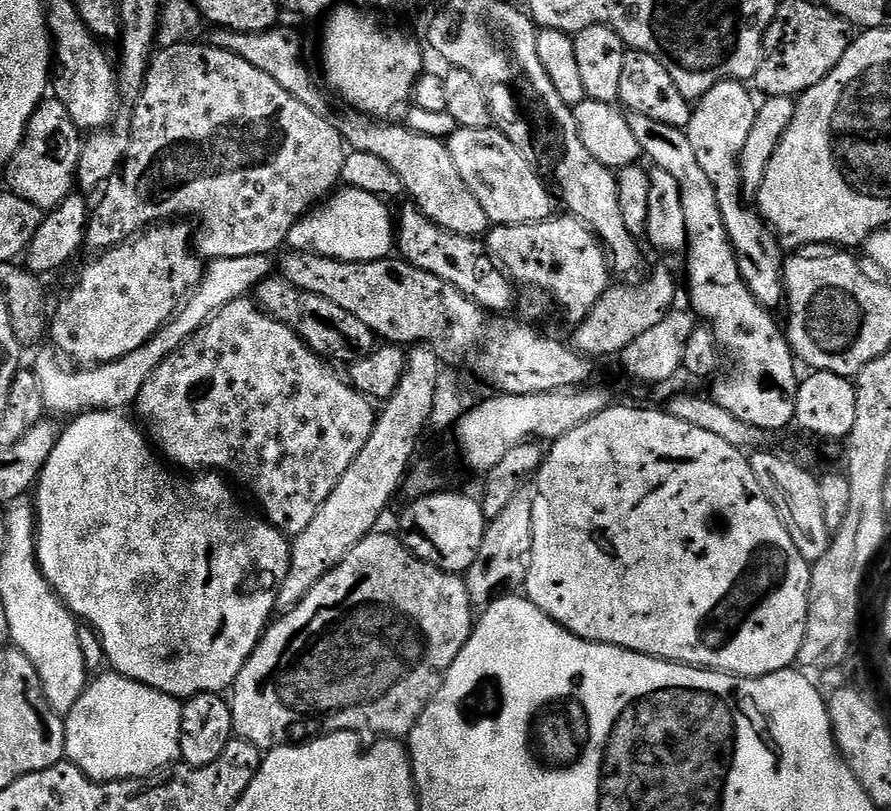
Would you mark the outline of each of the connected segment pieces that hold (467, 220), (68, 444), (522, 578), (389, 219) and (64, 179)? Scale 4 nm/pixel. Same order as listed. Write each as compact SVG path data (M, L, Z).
M348 115L352 116L337 119L335 125L351 151L374 154L382 158L382 162L388 163L390 170L402 178L404 192L412 195L409 196L411 203L420 208L426 218L459 236L480 238L489 231L490 221L486 210L482 210L482 202L474 198L462 174L458 174L458 166L454 166L454 158L443 139L415 132L412 128L399 128L396 124L388 124L392 122L381 122L371 116Z
M88 410L77 415L71 421L73 424L61 431L60 441L54 446L54 454L50 454L34 489L36 561L40 563L42 574L48 579L52 591L60 597L60 601L70 609L77 621L85 625L88 623L100 635L104 656L120 675L177 698L197 696L199 692L223 693L231 689L276 612L278 589L286 578L286 570L290 570L292 546L289 537L269 524L267 519L259 515L251 516L236 501L235 494L228 489L229 481L223 475L208 470L193 475L196 477L191 480L188 477L191 475L173 470L158 455L149 437L138 427L137 421L127 420L124 415L120 410Z
M524 486L518 494L514 494L514 498L510 498L502 514L489 519L482 546L478 546L478 558L474 558L468 567L466 579L473 605L487 606L501 596L519 593L528 577L533 546L534 492L531 487Z
M341 187L298 221L290 230L287 247L293 252L315 252L335 260L385 259L394 248L394 212L384 204L381 197L366 190Z
M59 102L45 103L30 118L24 143L7 166L7 191L26 198L26 202L39 208L56 208L67 196L73 195L77 187L76 171L83 149L81 129L68 117L62 105Z

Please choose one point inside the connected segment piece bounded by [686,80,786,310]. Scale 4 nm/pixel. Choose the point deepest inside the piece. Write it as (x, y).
(721, 121)

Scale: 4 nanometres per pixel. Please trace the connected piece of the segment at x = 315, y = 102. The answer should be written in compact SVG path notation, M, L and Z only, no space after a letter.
M277 26L268 32L216 30L213 31L214 34L210 40L215 47L225 48L227 52L238 54L238 58L246 58L246 62L250 62L250 66L258 66L258 70L262 70L262 74L270 74L270 78L274 78L274 82L278 82L278 86L282 86L282 90L286 90L291 96L298 98L298 102L302 102L302 106L310 106L310 110L321 114L327 113L329 110L327 109L328 100L324 97L325 89L318 76L318 81L316 81L311 66L304 61L303 38L296 32L283 32L282 28Z

